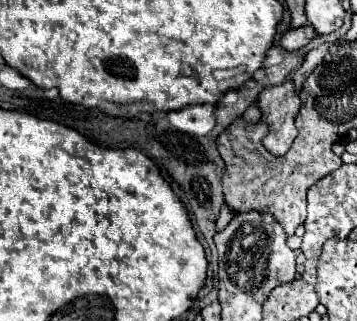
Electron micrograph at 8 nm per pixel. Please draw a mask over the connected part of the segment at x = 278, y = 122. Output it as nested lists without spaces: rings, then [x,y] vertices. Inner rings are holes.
[[[292,80],[284,84],[264,88],[258,96],[258,104],[262,110],[262,120],[270,126],[270,134],[264,138],[264,146],[270,152],[286,154],[296,138],[294,114],[298,114],[300,106],[300,88],[294,86]]]

